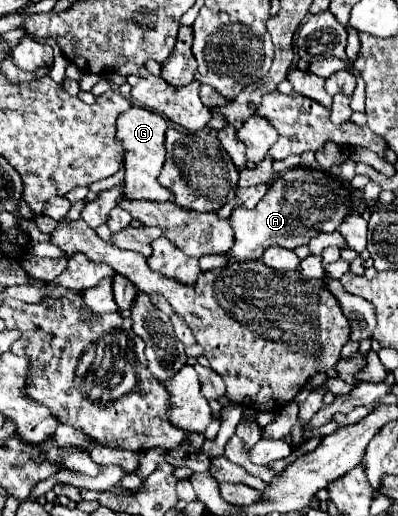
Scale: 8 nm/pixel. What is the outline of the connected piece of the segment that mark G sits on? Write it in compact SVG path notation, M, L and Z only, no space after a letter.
M132 107L124 115L118 117L118 139L122 141L126 149L124 167L126 167L126 179L124 179L124 197L126 199L146 199L146 201L170 201L174 195L170 189L162 187L158 183L160 169L164 165L166 149L164 149L164 133L166 133L166 121L144 107Z

